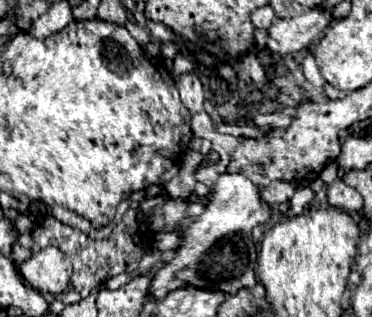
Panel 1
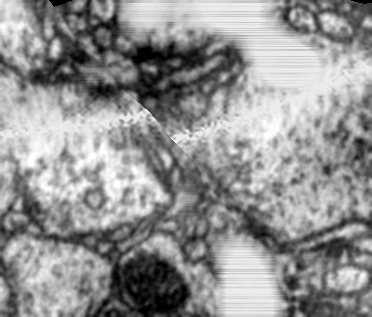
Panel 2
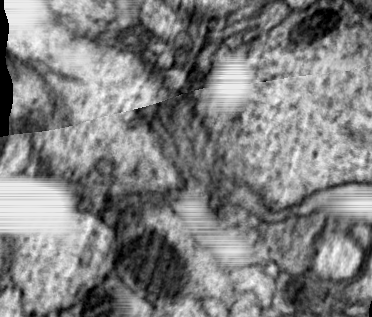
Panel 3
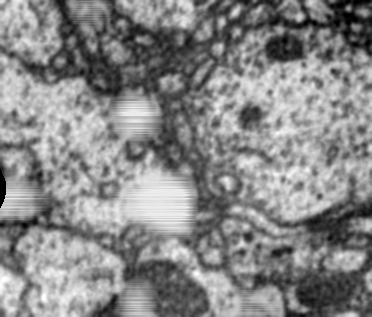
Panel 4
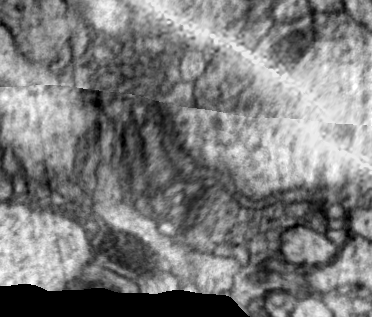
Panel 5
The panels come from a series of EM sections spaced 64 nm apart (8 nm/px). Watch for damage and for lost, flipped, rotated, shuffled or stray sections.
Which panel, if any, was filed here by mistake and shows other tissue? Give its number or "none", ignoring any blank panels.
none

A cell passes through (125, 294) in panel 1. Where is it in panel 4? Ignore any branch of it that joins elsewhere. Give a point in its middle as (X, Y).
(268, 296)

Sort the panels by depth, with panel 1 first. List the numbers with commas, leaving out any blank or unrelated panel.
1, 5, 3, 2, 4

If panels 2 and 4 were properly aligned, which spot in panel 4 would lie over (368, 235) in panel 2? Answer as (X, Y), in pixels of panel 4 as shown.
(365, 217)

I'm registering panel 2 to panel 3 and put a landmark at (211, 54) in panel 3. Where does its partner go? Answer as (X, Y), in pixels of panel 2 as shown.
(182, 98)

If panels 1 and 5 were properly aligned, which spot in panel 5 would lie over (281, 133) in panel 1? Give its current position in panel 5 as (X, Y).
(59, 102)

